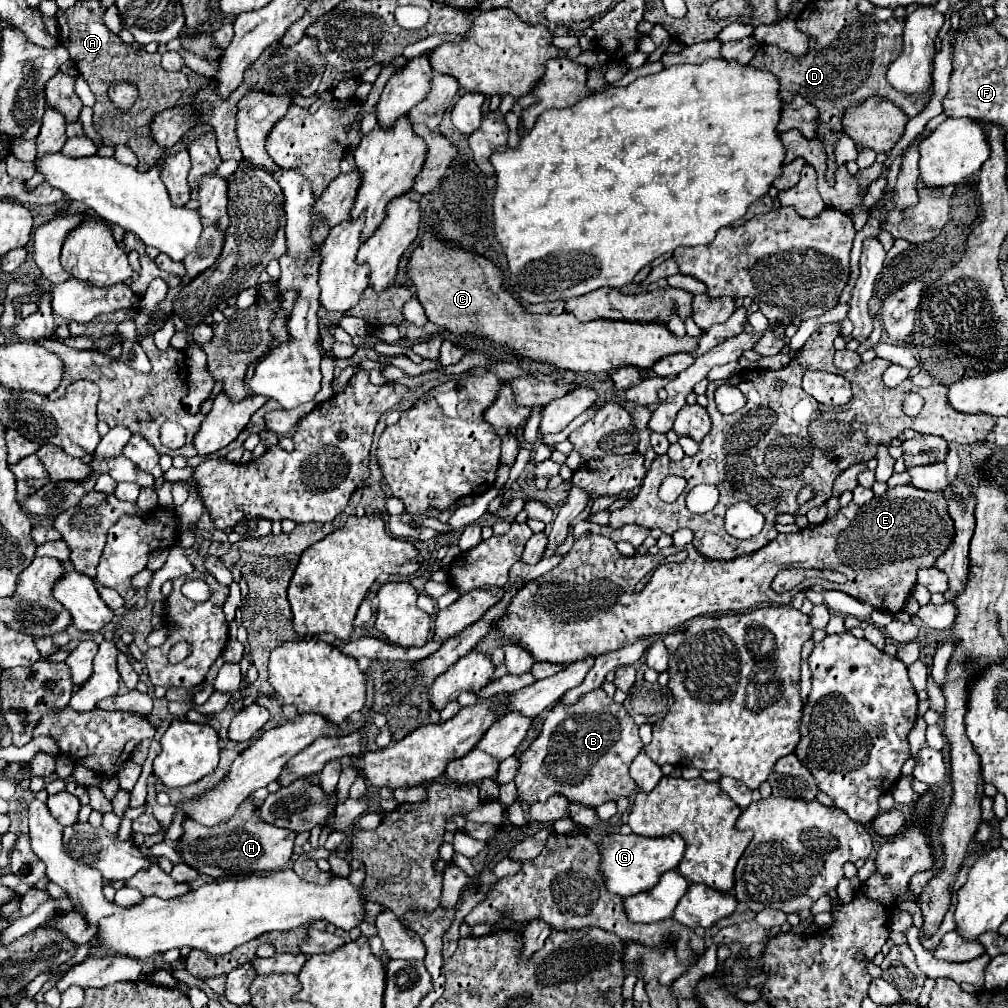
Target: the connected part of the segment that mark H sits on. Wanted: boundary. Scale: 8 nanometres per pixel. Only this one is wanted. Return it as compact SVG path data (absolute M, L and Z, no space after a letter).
M247 798L237 812L227 820L219 822L211 828L185 818L183 834L177 842L177 852L183 862L195 868L201 874L211 878L235 876L235 874L249 874L261 870L279 870L285 868L293 854L293 840L295 832L287 832L285 828L275 828L257 816L257 804L253 798Z

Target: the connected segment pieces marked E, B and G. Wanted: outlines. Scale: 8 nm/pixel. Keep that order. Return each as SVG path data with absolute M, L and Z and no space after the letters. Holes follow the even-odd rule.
M895 486L895 488L889 488L889 490L885 492L885 496L873 498L871 502L867 502L867 504L863 504L863 506L857 506L855 502L849 502L845 508L839 508L839 512L837 512L833 518L825 520L823 524L819 524L819 526L815 526L815 528L803 528L803 530L799 530L799 532L795 532L795 534L779 534L775 540L771 540L767 546L763 546L759 552L755 552L755 554L743 554L743 556L739 556L739 558L735 558L735 560L727 560L727 562L725 562L725 560L709 560L709 558L705 558L703 554L699 554L699 552L689 544L689 550L687 550L689 556L687 556L687 560L683 560L683 562L679 562L679 564L661 564L661 566L657 566L657 564L655 564L655 556L649 556L649 554L639 556L639 554L637 554L637 556L627 558L627 556L623 556L623 554L615 548L615 542L613 542L613 540L609 540L607 536L591 534L591 532L589 532L589 534L583 534L583 536L575 538L575 544L573 544L573 548L569 550L569 554L565 554L563 560L561 560L551 572L547 572L545 576L539 576L537 580L529 580L529 582L527 582L527 588L523 588L523 592L519 592L519 596L515 596L515 600L511 600L511 612L507 612L507 616L503 618L503 624L499 624L499 630L501 630L503 636L505 636L505 644L507 644L507 642L523 644L523 646L533 654L533 658L535 658L537 662L571 664L571 662L577 662L577 660L585 660L587 656L601 656L601 654L619 650L619 648L623 648L623 646L627 646L627 644L633 644L635 640L649 638L649 636L653 636L653 634L665 634L665 632L669 632L671 628L677 628L677 626L685 624L687 620L691 620L691 618L695 618L695 616L719 614L719 612L729 612L729 610L733 610L733 612L743 612L743 610L755 608L755 606L759 606L759 604L775 604L775 592L771 590L771 582L773 582L775 574L777 574L779 570L783 570L783 568L805 568L805 570L807 570L807 568L821 568L821 570L827 568L827 570L837 570L837 572L841 572L841 574L847 576L847 582L841 586L841 590L843 590L845 594L849 594L851 598L861 600L861 602L865 602L865 604L871 604L871 606L877 608L877 610L883 610L883 612L889 612L889 614L897 614L897 612L903 612L905 602L907 602L907 598L911 596L913 586L917 584L917 570L919 570L919 568L929 568L929 566L933 566L933 564L935 564L935 558L939 558L941 552L945 552L945 550L949 548L951 536L953 536L953 526L951 526L951 516L949 516L949 512L947 512L947 500L943 500L941 494L927 492L927 490L919 490L919 488L915 488L915 486ZM651 572L653 572L653 576L649 578L647 586L645 586L641 592L635 592L635 584L637 584L641 578L645 578L647 574L651 574Z
M601 688L583 694L583 698L579 698L571 706L555 704L545 718L543 730L537 736L537 740L525 752L521 752L521 766L515 776L515 784L519 790L517 798L519 802L525 800L527 804L533 804L533 802L545 802L555 792L563 792L567 800L591 808L597 808L609 800L617 802L621 796L631 796L637 788L635 780L629 776L629 766L641 752L641 748L643 742L639 738L639 726L631 720L623 704L617 704Z
M611 834L601 848L601 872L607 888L619 896L635 896L639 892L651 890L663 872L677 868L685 852L685 840L679 834L669 834L661 838L647 838L639 834Z

